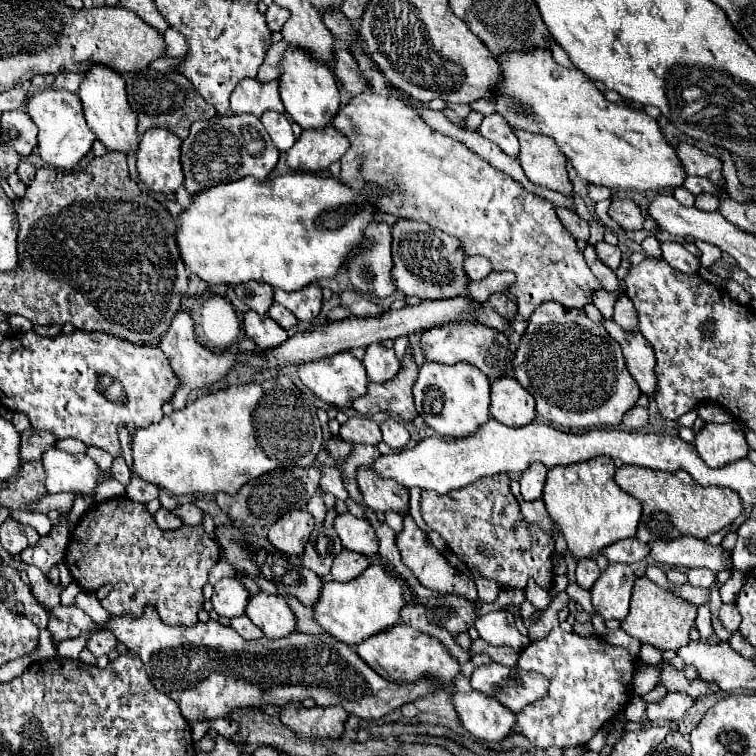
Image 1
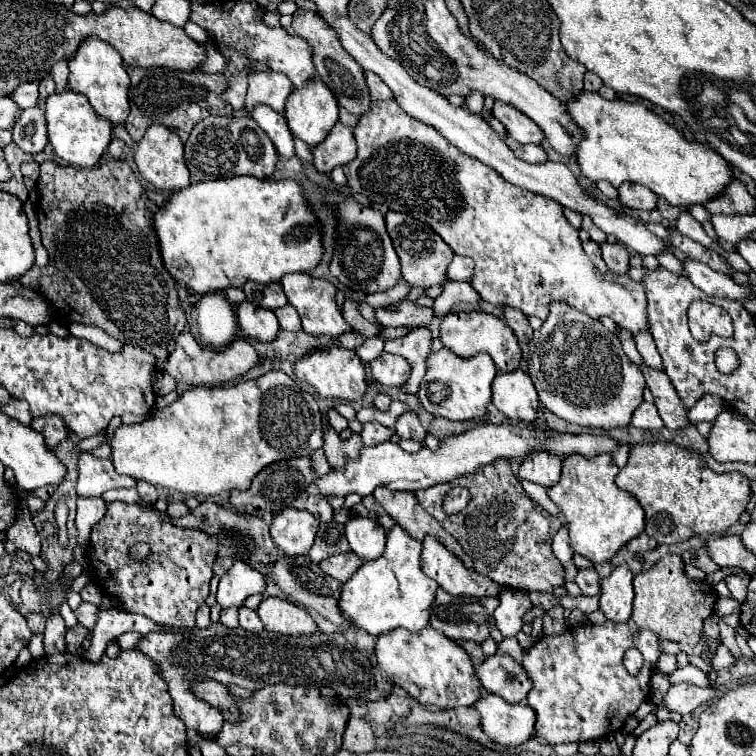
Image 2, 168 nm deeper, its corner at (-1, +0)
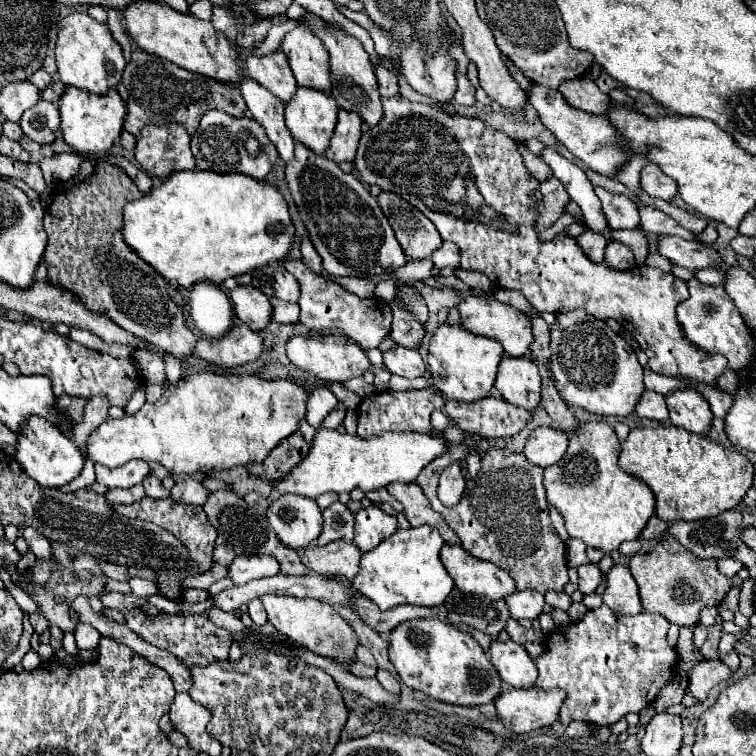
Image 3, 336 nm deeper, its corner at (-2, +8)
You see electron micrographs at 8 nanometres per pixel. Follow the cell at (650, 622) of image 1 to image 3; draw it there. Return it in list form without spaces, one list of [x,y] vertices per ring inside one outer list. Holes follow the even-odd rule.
[[[668,536],[650,554],[636,554],[630,560],[630,572],[640,588],[642,606],[646,612],[664,616],[670,624],[694,628],[700,622],[700,610],[718,606],[732,586],[740,586],[740,578],[726,578],[718,572],[716,560],[702,560],[688,552],[678,540]]]

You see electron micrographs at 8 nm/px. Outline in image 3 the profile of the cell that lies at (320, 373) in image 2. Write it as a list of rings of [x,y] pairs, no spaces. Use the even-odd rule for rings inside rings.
[[[294,336],[286,344],[286,348],[288,348],[288,358],[296,368],[300,368],[300,370],[308,372],[310,376],[324,380],[324,382],[346,382],[348,378],[364,376],[364,372],[370,368],[370,362],[368,362],[364,350],[358,344],[354,344],[342,336],[338,336],[334,340],[326,340],[326,342],[316,340],[316,338],[306,338],[306,336]]]

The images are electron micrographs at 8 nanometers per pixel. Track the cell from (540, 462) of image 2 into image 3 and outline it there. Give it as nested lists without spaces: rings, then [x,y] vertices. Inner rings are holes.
[[[538,426],[526,438],[524,454],[530,464],[540,468],[548,468],[550,464],[558,464],[568,448],[568,434],[554,430],[550,426]]]

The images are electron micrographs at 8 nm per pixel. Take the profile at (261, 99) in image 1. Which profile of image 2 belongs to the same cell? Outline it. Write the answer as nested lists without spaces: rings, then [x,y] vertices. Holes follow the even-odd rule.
[[[253,70],[249,74],[245,108],[251,110],[255,104],[269,104],[277,112],[283,112],[285,100],[291,92],[293,92],[293,84],[291,80],[287,80],[285,74],[273,72],[273,70],[263,70],[263,72]]]

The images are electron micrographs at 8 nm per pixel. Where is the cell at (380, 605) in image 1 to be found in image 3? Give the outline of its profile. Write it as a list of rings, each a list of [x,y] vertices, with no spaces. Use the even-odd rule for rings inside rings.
[[[432,526],[418,528],[398,528],[384,544],[362,554],[362,564],[358,576],[352,580],[354,588],[368,600],[372,600],[380,610],[392,610],[396,606],[440,606],[454,582],[440,562],[440,548],[444,540]]]

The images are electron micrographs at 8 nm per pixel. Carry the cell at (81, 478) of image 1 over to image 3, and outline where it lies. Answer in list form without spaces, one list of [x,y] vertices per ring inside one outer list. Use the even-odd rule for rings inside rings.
[[[132,460],[124,464],[122,468],[104,468],[102,464],[96,464],[96,482],[108,486],[108,488],[130,488],[134,484],[140,484],[150,474],[150,466],[142,460]]]

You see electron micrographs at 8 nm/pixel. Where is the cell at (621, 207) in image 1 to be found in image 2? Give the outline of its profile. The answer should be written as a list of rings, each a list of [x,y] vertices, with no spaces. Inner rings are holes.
[[[623,182],[619,188],[619,200],[635,210],[655,210],[657,208],[657,200],[659,196],[655,192],[651,192],[647,186],[643,184],[631,184],[631,182]]]

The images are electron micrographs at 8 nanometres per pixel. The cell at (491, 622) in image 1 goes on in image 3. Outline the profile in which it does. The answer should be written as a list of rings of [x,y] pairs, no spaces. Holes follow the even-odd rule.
[[[516,590],[512,596],[506,596],[504,602],[508,604],[510,616],[514,620],[534,620],[542,614],[544,594],[536,590]]]

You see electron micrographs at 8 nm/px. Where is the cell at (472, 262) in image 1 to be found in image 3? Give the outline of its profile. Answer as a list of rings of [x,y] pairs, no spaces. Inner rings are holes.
[[[444,242],[432,256],[432,262],[436,268],[458,268],[460,266],[460,248],[456,248],[456,244],[452,242]]]

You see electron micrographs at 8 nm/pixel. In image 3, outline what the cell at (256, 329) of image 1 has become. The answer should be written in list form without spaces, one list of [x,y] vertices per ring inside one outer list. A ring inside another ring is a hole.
[[[236,286],[230,292],[230,300],[234,304],[236,316],[254,332],[264,330],[272,322],[270,300],[260,290],[252,286]]]

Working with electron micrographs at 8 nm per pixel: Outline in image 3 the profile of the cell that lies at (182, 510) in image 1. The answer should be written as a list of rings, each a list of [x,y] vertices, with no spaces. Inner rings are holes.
[[[218,490],[212,492],[204,504],[204,512],[210,520],[210,524],[218,530],[218,534],[224,538],[226,544],[230,544],[234,548],[236,554],[244,554],[244,556],[256,556],[256,554],[266,554],[266,556],[274,556],[280,564],[280,572],[282,574],[296,574],[296,576],[304,576],[310,570],[300,562],[296,550],[288,548],[286,544],[282,544],[278,540],[278,536],[272,532],[266,516],[260,516],[258,512],[254,512],[252,506],[248,506],[240,496],[236,496],[232,490]]]

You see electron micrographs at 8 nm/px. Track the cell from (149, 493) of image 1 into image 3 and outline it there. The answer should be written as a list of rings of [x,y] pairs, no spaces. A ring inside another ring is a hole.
[[[146,476],[144,478],[144,482],[142,482],[142,486],[144,486],[144,490],[146,490],[146,496],[150,496],[150,498],[168,498],[170,496],[170,492],[160,484],[160,480],[156,478],[156,476]]]

